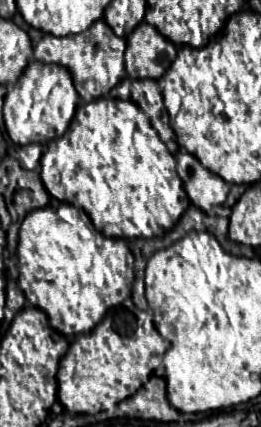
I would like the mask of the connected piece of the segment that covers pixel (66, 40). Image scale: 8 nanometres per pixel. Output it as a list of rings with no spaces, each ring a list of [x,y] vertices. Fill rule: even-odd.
[[[99,19],[79,35],[69,35],[69,37],[45,35],[35,47],[35,59],[43,63],[57,63],[67,67],[73,75],[79,97],[87,103],[109,95],[109,91],[127,77],[125,61],[123,61],[125,45],[127,45],[125,39],[111,33],[111,27],[103,19]]]

